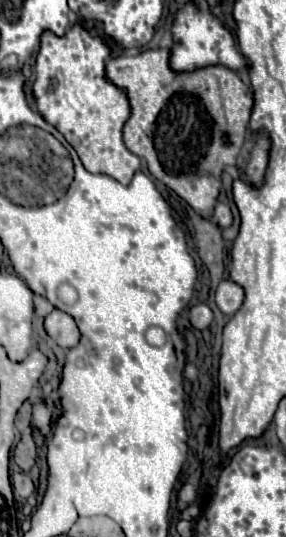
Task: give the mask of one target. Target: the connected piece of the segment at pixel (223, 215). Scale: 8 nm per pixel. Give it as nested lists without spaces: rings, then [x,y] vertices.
[[[218,202],[216,208],[214,208],[214,216],[212,216],[212,222],[220,228],[228,228],[232,224],[232,212],[228,208],[228,204],[222,204]]]

